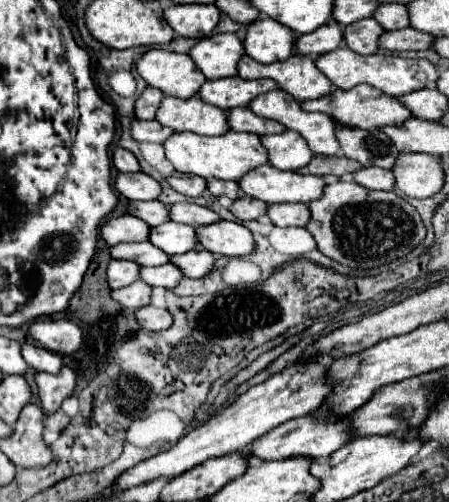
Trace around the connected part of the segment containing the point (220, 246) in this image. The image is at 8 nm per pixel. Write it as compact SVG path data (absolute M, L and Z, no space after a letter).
M219 220L209 226L199 226L199 230L195 230L195 236L201 248L231 258L249 254L255 244L251 232L245 226L227 220Z

